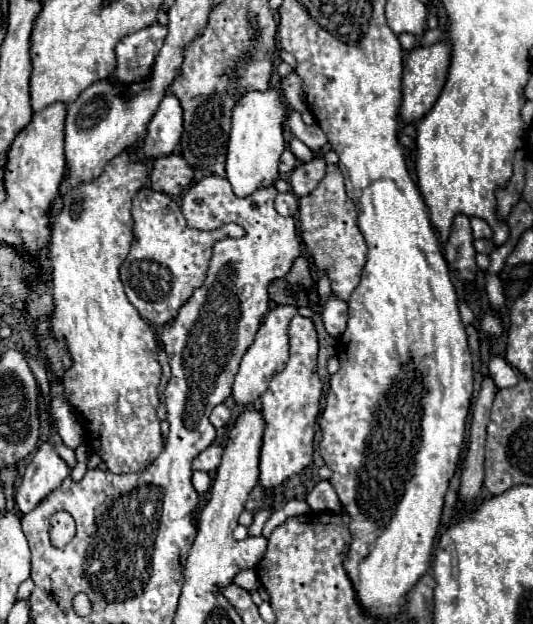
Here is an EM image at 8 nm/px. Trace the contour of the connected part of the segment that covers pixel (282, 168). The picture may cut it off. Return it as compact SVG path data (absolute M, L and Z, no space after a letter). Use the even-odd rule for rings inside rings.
M285 149L283 155L281 155L281 161L279 161L279 173L281 173L281 175L291 173L291 171L295 169L295 163L297 163L295 155L293 155L289 149Z

